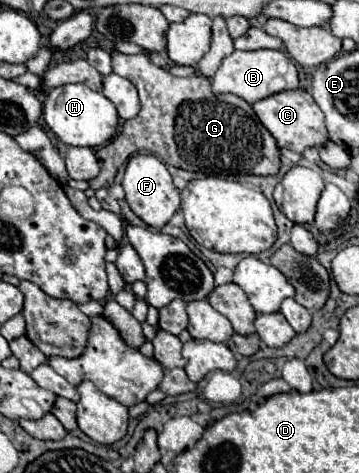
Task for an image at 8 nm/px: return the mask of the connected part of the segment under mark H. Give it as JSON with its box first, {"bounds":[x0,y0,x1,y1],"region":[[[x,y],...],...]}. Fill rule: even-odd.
{"bounds":[43,84,119,148],"region":[[[65,84],[51,88],[43,102],[43,118],[63,144],[87,146],[87,148],[107,144],[115,136],[119,124],[119,114],[113,102],[85,84]]]}

